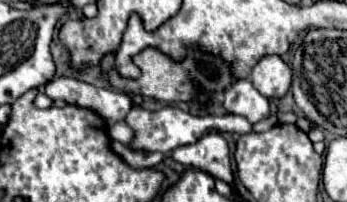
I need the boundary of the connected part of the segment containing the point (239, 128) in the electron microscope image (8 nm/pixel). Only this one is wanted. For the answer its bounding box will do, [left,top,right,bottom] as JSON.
[125,107,253,153]

